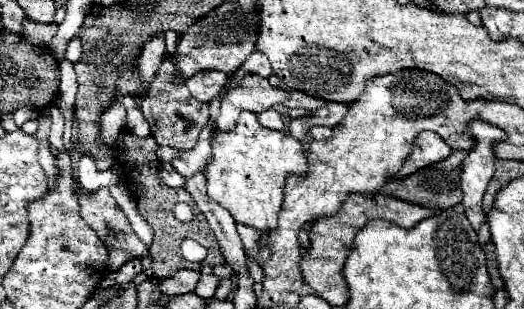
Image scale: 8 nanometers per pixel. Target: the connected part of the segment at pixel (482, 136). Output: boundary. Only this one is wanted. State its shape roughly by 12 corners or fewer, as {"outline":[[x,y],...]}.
{"outline":[[474,119],[476,147],[464,159],[464,211],[478,231],[482,197],[494,175],[494,141],[506,133]]}

